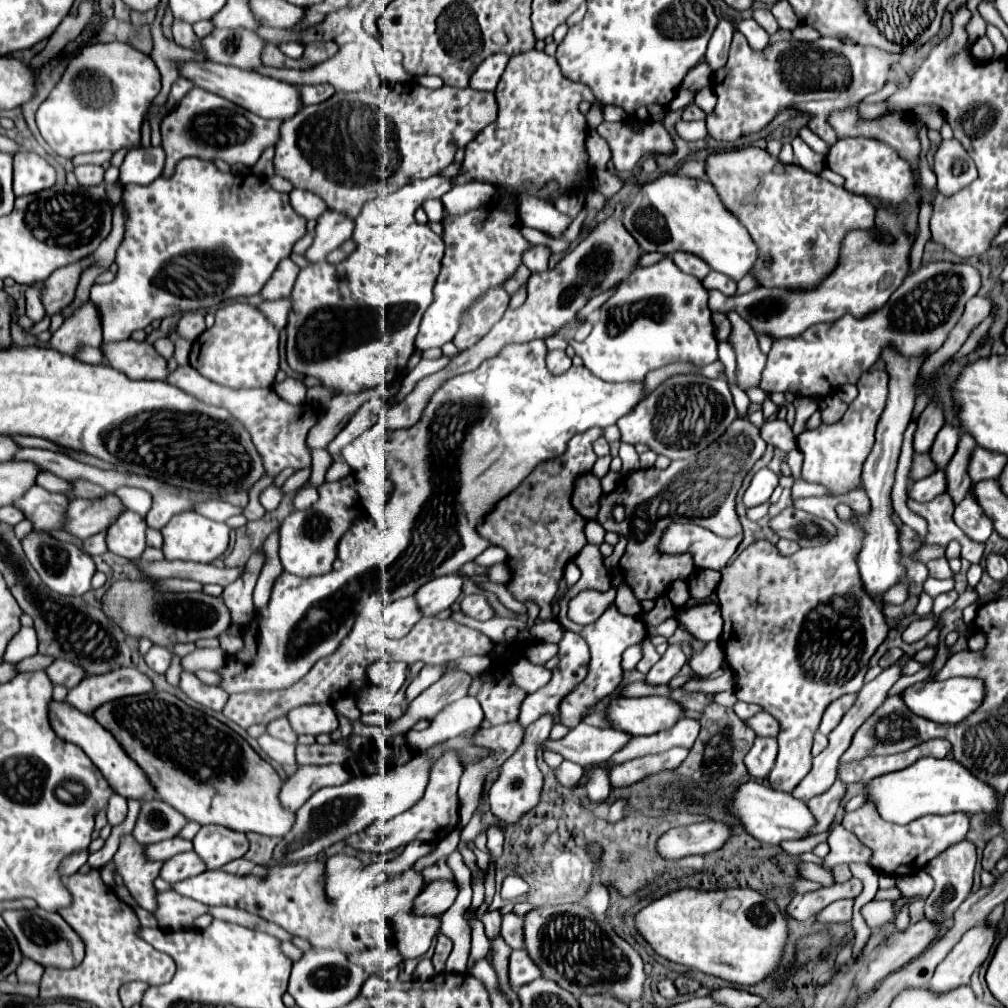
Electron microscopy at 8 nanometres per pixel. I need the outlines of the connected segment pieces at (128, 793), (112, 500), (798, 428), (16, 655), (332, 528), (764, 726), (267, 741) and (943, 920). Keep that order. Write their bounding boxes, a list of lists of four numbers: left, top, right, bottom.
[[48,701,156,801],[66,493,124,539],[792,397,818,437],[4,627,38,663],[280,475,364,577],[748,713,780,737],[258,733,298,767],[926,839,976,929]]

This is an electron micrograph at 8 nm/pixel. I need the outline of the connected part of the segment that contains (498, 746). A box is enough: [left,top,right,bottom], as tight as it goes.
[474,719,524,767]

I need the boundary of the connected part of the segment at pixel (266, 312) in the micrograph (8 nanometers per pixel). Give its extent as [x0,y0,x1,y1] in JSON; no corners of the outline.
[258,299,290,331]

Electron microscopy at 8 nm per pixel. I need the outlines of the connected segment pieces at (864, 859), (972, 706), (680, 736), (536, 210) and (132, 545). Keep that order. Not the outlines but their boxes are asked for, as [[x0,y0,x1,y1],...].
[[822,821,872,869],[902,677,984,725],[610,717,700,763],[520,195,572,239],[107,510,146,559]]

